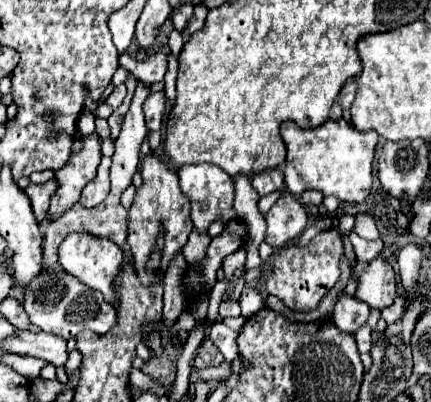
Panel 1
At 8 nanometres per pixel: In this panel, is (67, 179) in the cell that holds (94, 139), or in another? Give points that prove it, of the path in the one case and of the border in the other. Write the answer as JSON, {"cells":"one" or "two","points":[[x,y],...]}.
{"cells":"one","points":[[83,159]]}

